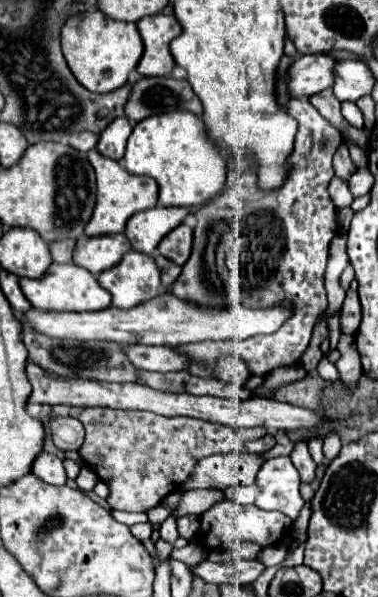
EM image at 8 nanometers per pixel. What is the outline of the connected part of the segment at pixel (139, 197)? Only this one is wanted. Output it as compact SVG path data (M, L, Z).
M96 149L88 153L88 159L96 171L96 181L98 181L98 191L96 191L96 207L92 213L92 219L86 225L86 235L96 237L96 235L112 235L112 233L124 233L126 221L144 209L150 209L158 201L158 185L150 177L138 177L130 175L122 163L116 163L114 159L106 159L100 155Z

